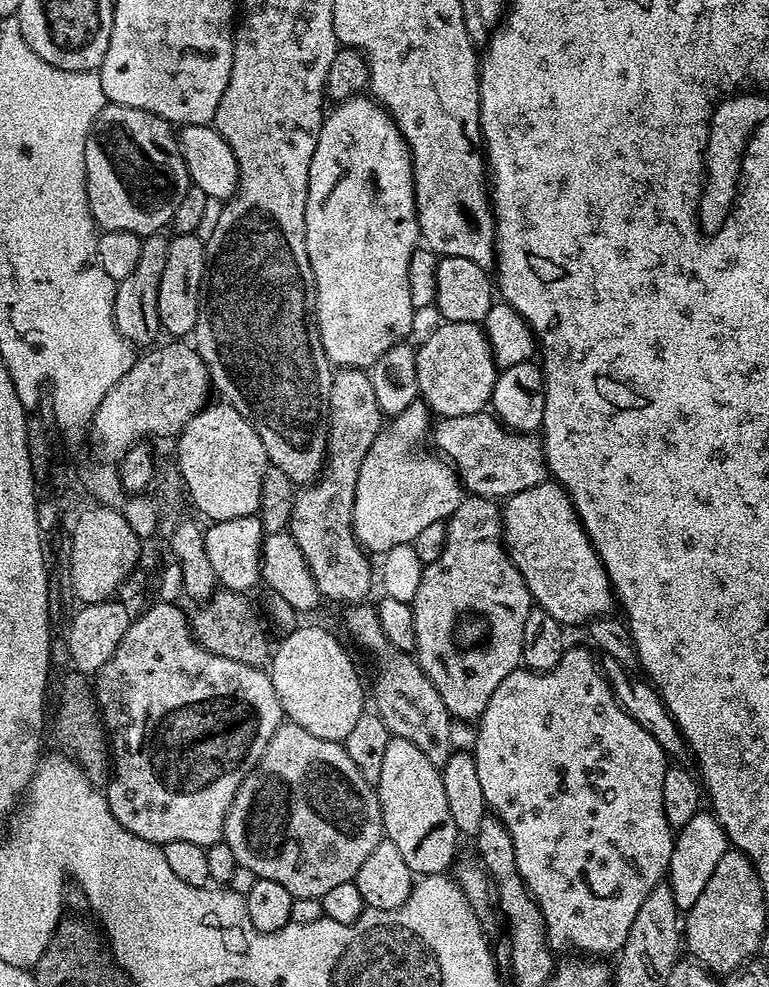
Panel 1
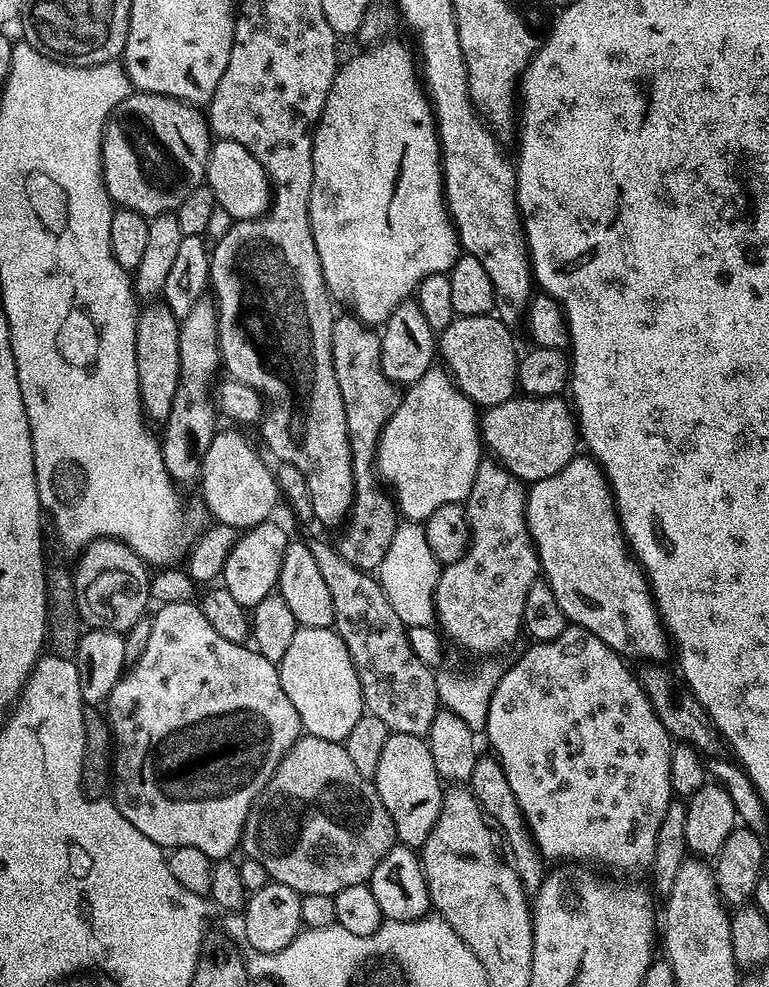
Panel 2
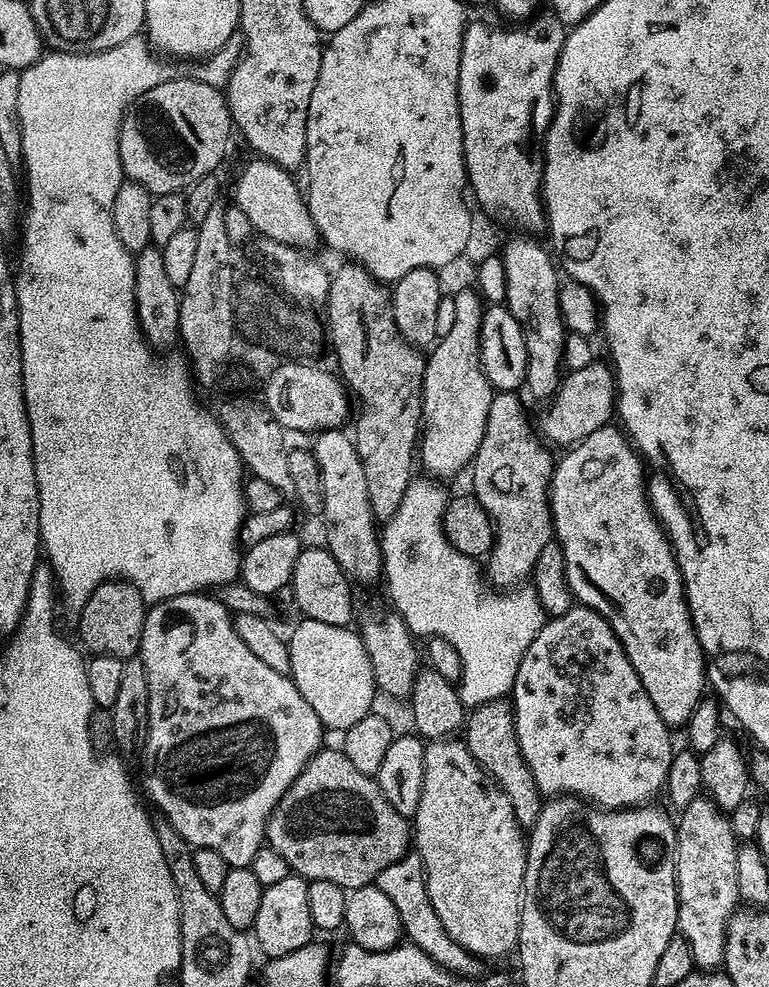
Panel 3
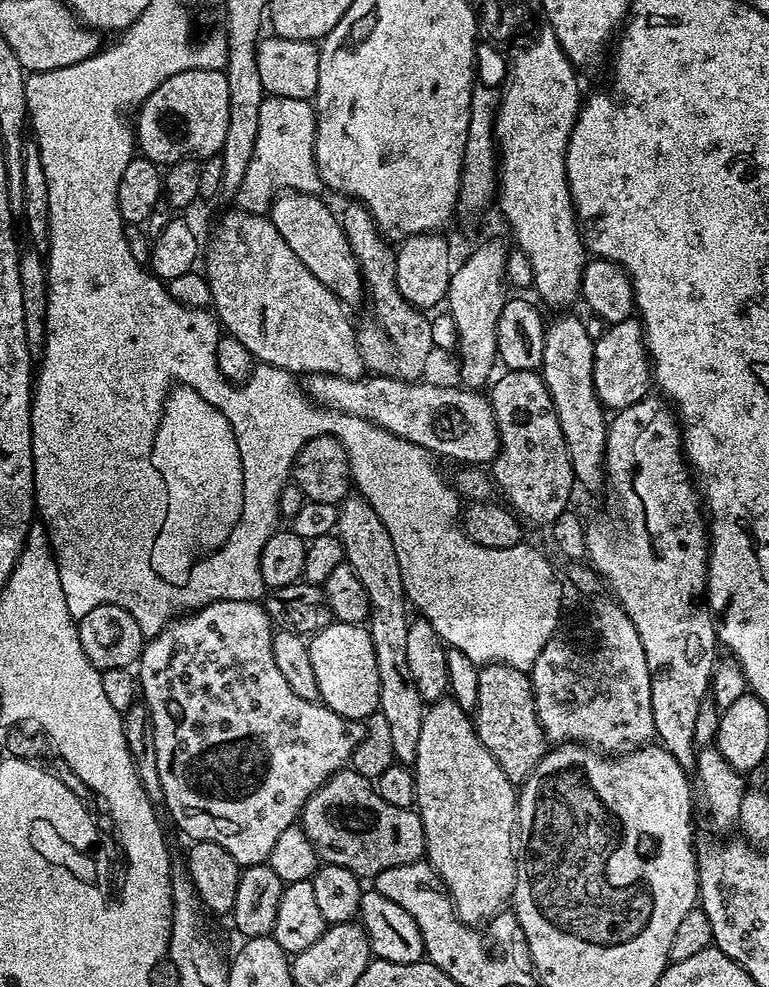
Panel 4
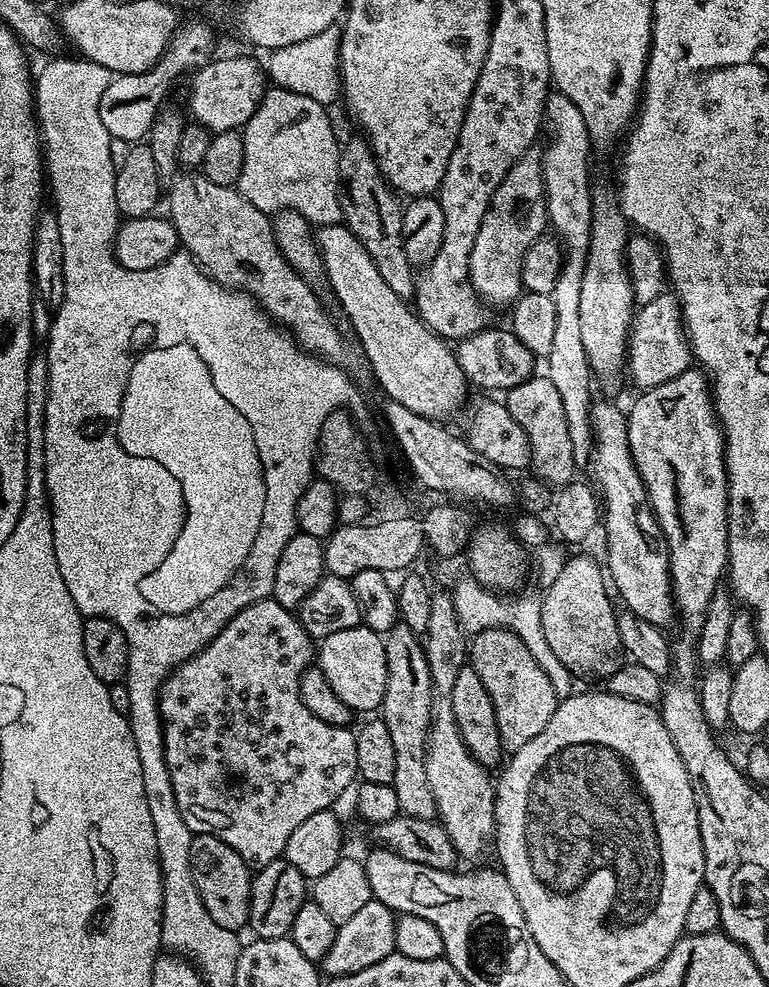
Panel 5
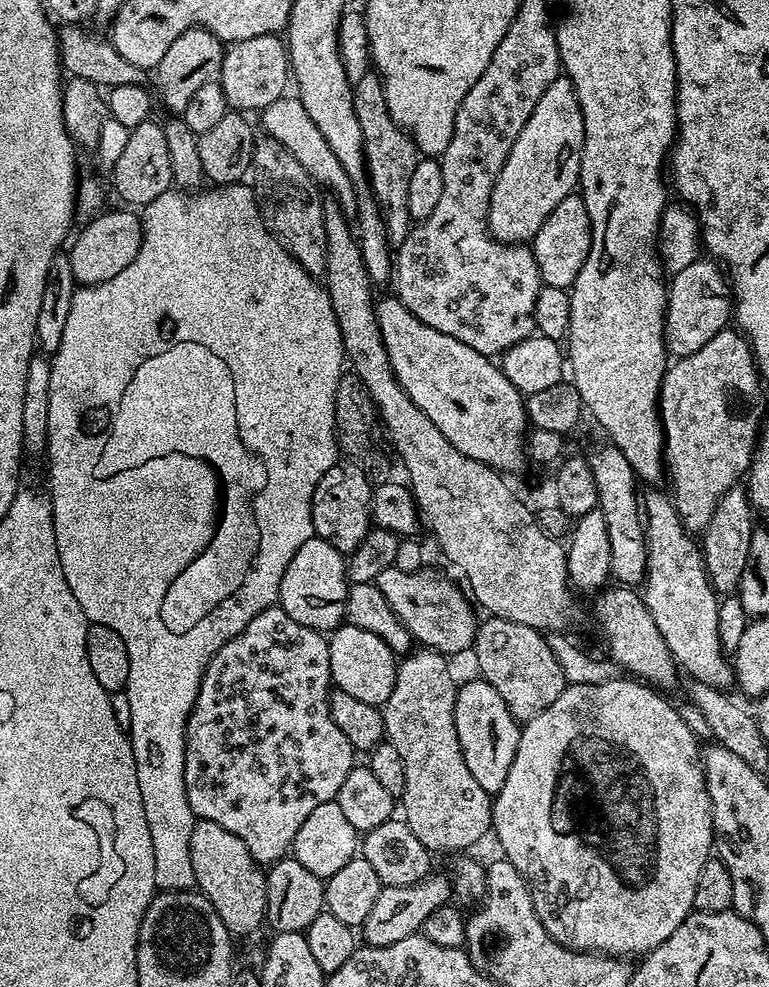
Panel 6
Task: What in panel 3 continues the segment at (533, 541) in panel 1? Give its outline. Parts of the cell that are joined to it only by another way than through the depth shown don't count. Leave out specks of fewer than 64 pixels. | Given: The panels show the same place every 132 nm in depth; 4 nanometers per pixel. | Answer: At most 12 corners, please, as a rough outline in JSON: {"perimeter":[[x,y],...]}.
{"perimeter":[[612,422],[552,470],[575,603],[664,723],[706,657],[645,461]]}

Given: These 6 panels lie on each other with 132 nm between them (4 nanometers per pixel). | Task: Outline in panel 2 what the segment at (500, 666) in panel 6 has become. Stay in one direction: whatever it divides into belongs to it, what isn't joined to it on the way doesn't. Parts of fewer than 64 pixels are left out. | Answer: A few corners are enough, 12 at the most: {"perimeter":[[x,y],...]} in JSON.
{"perimeter":[[481,755],[466,783],[508,843],[525,893],[546,861],[495,755]]}

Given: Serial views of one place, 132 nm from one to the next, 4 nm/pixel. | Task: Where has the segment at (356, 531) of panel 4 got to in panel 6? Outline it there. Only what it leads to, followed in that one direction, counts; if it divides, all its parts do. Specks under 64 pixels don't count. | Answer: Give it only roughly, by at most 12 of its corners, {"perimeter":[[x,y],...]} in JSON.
{"perimeter":[[449,657],[396,665],[382,711],[406,766],[403,820],[460,854],[493,797],[462,758]]}

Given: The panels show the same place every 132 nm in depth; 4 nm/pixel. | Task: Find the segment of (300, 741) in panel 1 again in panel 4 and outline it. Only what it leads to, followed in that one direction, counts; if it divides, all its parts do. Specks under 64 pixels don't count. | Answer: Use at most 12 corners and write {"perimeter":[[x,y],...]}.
{"perimeter":[[351,766],[306,802],[323,863],[355,876],[425,859],[419,812]]}

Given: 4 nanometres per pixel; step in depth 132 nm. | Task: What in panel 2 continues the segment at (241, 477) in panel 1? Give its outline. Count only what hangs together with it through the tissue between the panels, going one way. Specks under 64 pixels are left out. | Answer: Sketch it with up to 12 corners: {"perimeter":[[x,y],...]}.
{"perimeter":[[232,426],[217,431],[198,486],[217,523],[273,517],[270,464]]}

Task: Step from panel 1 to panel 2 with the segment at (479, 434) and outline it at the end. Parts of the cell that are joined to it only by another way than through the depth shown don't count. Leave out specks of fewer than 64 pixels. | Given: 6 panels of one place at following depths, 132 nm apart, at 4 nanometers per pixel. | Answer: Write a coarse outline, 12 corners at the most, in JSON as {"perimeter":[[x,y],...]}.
{"perimeter":[[517,394],[483,409],[507,472],[550,478],[578,452],[567,399]]}

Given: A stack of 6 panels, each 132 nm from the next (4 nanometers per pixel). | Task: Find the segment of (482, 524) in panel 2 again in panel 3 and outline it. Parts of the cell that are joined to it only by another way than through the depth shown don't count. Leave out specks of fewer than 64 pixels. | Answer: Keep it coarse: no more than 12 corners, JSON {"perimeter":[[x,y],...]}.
{"perimeter":[[496,392],[470,465],[495,525],[486,579],[511,590],[554,539],[553,449]]}

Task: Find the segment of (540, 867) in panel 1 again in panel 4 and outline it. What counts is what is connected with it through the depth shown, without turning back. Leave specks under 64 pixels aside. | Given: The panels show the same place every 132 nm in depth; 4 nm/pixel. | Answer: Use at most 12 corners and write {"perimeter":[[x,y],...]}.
{"perimeter":[[611,599],[534,662],[552,742],[632,752],[656,736],[652,671]]}

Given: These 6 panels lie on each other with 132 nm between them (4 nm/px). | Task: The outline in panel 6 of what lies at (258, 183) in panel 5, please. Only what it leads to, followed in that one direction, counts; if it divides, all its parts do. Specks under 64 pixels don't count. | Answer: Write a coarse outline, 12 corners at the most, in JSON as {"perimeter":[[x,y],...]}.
{"perimeter":[[297,97],[263,109],[263,130],[356,213],[356,191]]}

